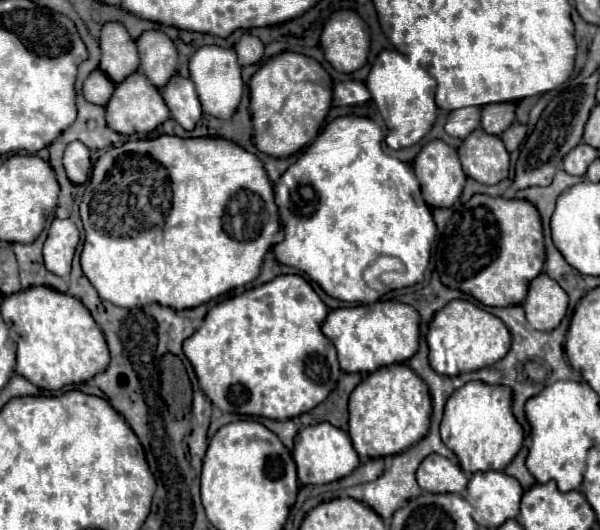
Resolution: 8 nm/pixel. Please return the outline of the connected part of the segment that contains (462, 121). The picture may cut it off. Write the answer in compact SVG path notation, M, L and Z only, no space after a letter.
M462 107L458 111L448 113L446 133L452 137L464 139L478 125L480 125L480 109L478 107Z

